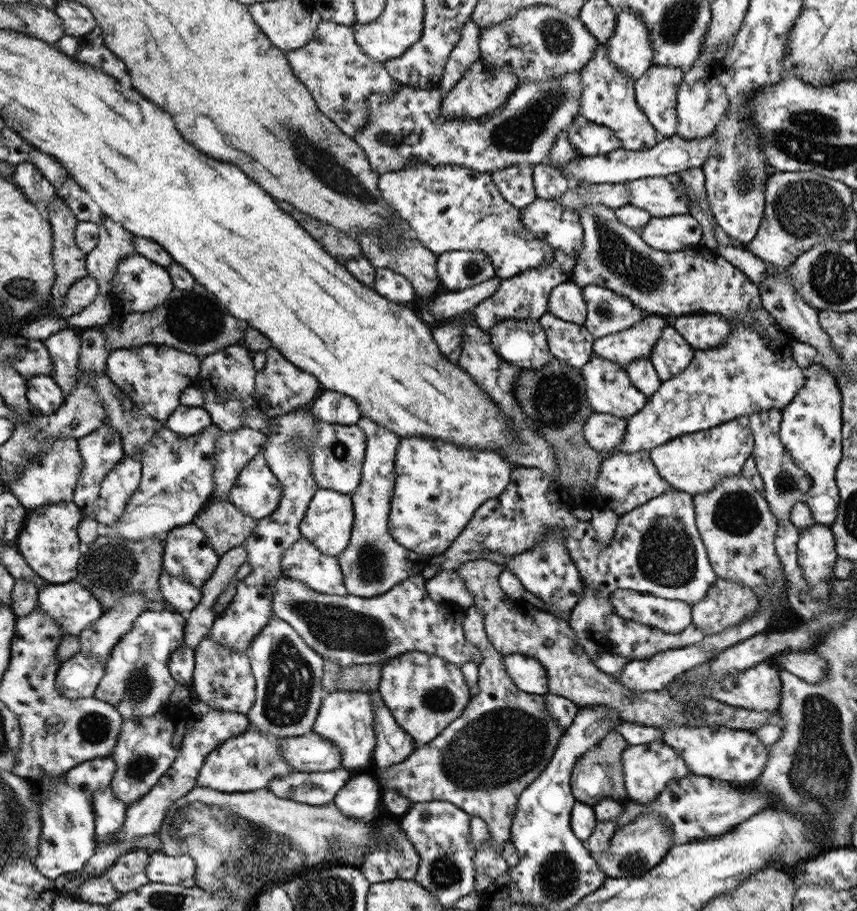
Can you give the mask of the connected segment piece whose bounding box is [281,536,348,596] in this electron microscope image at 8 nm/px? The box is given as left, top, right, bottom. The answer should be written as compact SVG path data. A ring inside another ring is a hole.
M303 536L285 550L281 567L286 578L297 579L319 593L348 595L337 557L322 554Z

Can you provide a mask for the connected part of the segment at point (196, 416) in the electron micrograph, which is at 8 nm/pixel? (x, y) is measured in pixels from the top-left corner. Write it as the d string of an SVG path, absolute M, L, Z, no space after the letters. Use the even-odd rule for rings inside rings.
M178 405L174 413L165 421L165 426L184 437L202 432L213 424L210 413L203 407Z

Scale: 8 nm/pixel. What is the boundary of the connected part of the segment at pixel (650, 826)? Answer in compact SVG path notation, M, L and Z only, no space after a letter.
M641 814L634 821L617 827L609 840L608 848L600 854L592 853L592 857L607 878L637 877L658 866L672 845L671 832L665 820L657 814Z

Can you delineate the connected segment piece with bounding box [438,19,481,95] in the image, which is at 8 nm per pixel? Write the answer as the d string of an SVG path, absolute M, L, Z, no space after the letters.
M470 19L465 22L461 30L461 38L458 44L448 57L442 78L439 80L439 90L442 94L450 92L459 80L462 80L464 73L481 58L479 49L481 29Z

